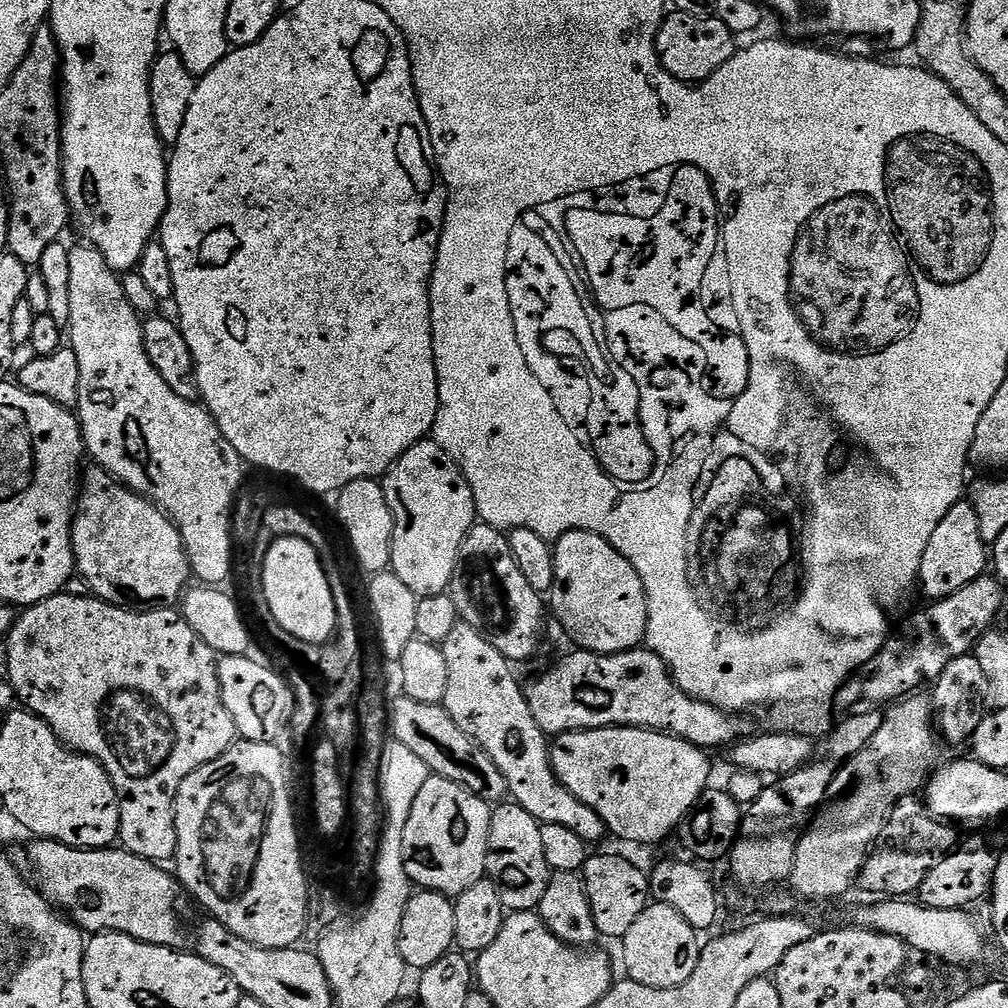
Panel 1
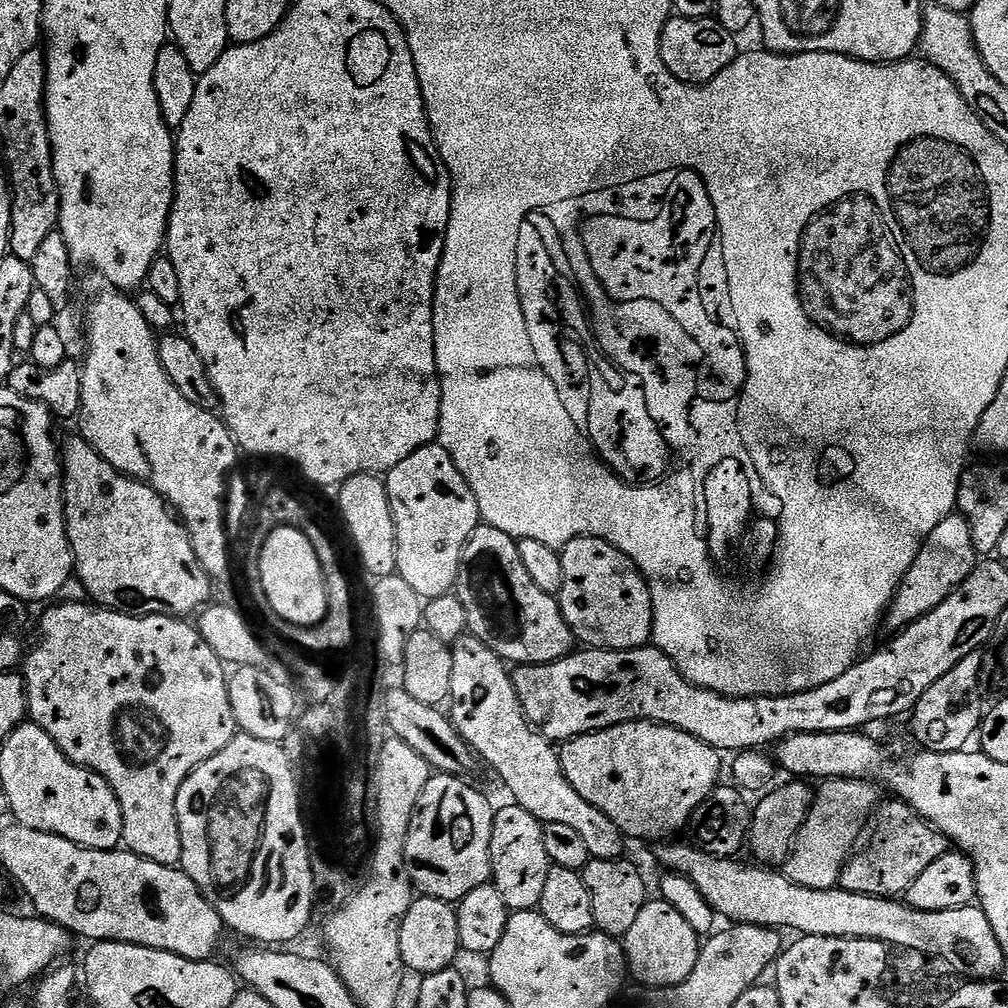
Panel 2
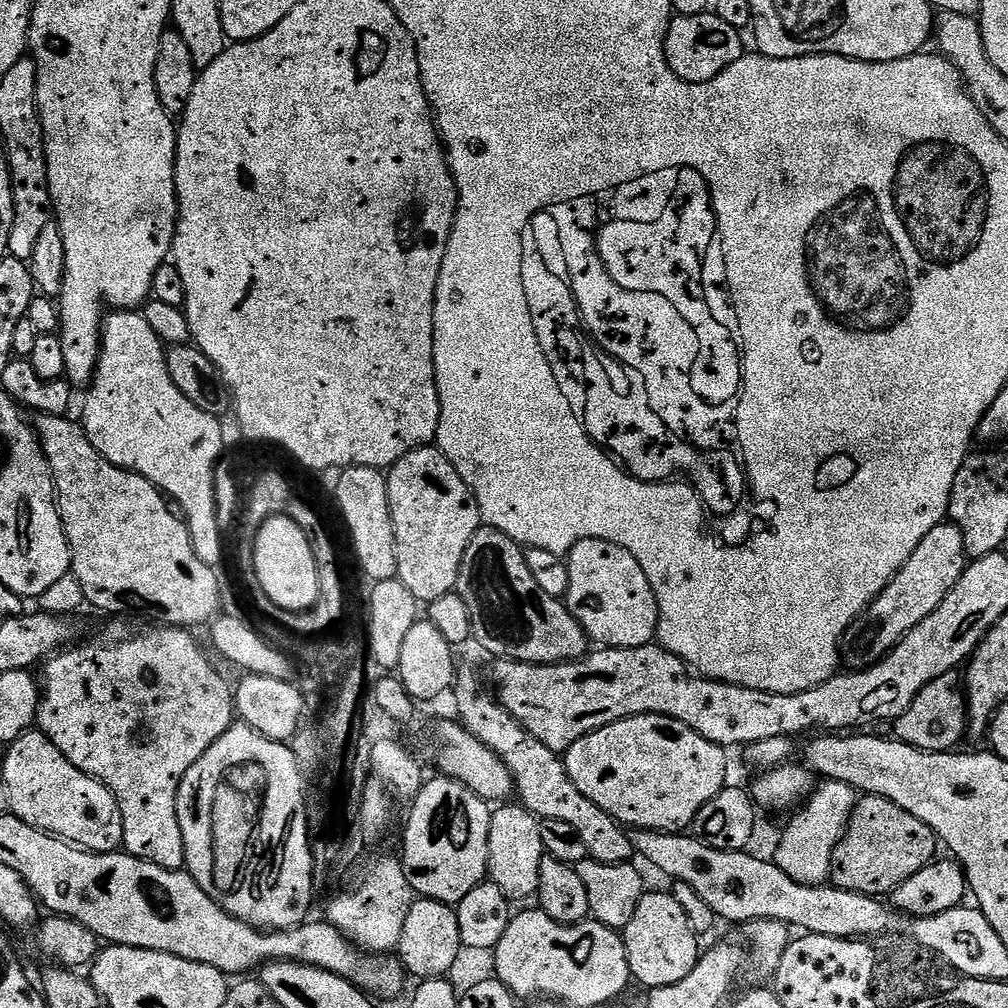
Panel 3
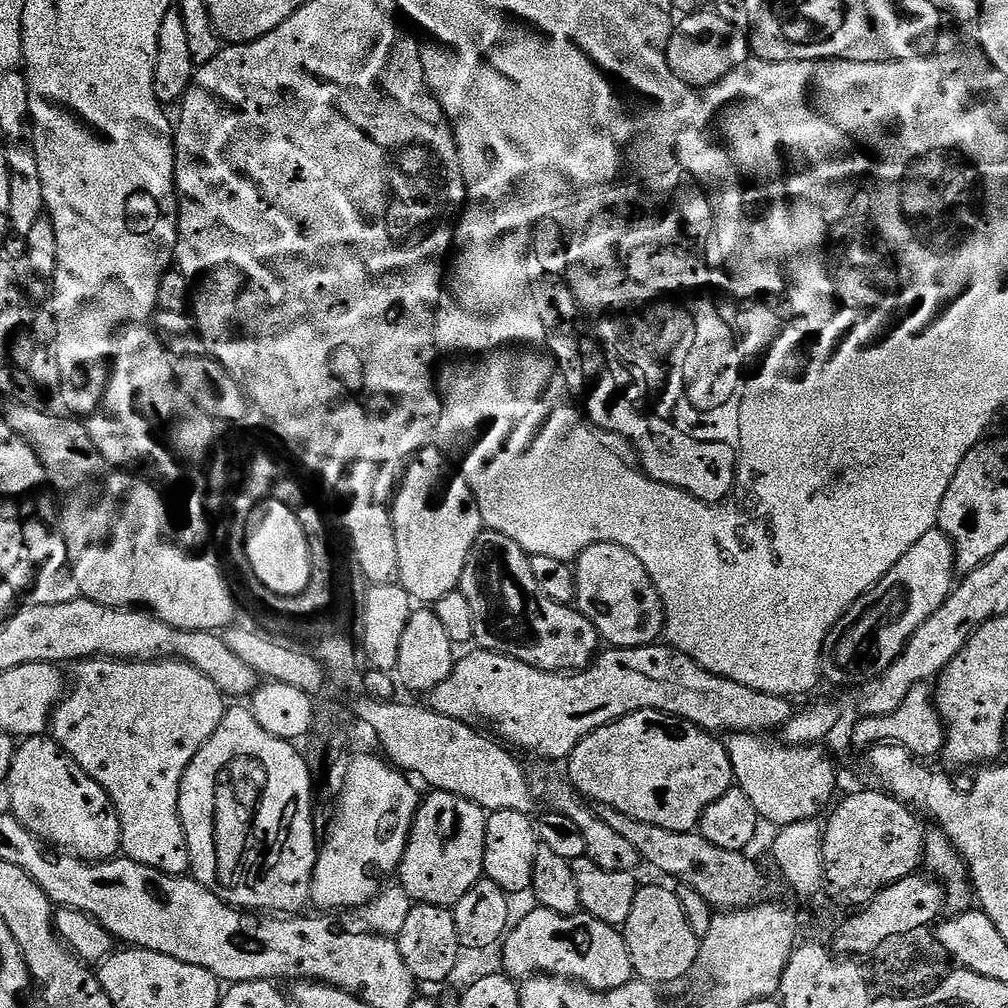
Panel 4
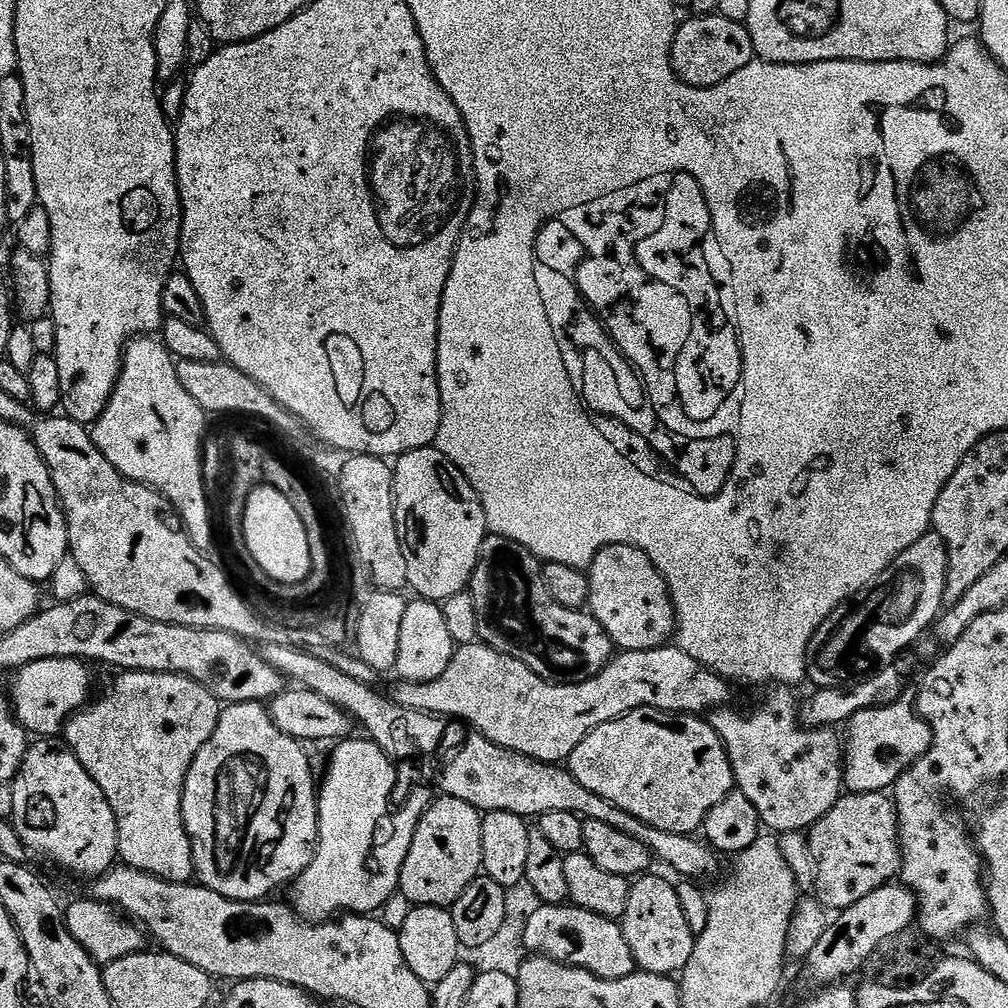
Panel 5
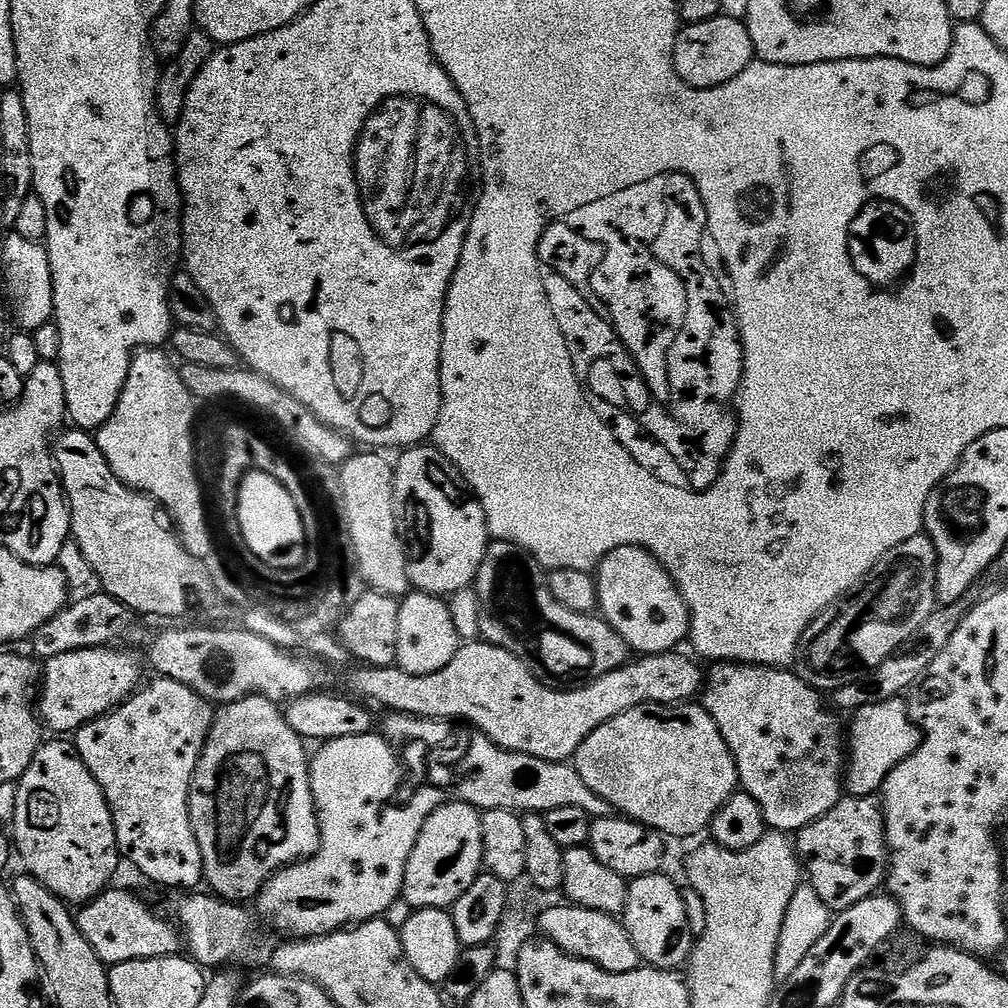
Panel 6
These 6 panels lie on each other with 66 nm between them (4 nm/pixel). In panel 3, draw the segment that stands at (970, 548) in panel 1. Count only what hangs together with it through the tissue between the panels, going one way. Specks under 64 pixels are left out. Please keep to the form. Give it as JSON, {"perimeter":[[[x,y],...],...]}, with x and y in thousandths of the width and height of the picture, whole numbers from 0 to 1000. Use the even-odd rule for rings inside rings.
{"perimeter":[[[943,518],[927,522],[927,526],[923,526],[915,538],[911,538],[911,546],[903,550],[895,565],[891,565],[891,569],[881,576],[879,585],[875,585],[873,592],[862,599],[856,611],[838,629],[835,636],[836,658],[845,665],[873,658],[900,627],[915,617],[915,613],[931,605],[935,593],[946,585],[961,559],[962,553],[952,523]]]}

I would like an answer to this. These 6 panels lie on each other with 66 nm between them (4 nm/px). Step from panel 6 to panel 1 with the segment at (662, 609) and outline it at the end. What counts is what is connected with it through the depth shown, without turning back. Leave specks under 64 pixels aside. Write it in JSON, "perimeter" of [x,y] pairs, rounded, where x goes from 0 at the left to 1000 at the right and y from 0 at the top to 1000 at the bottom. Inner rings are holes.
{"perimeter":[[[569,524],[551,537],[548,553],[550,577],[546,607],[552,610],[572,644],[604,651],[624,647],[640,638],[643,602],[637,573],[633,573],[633,565],[601,534]]]}

